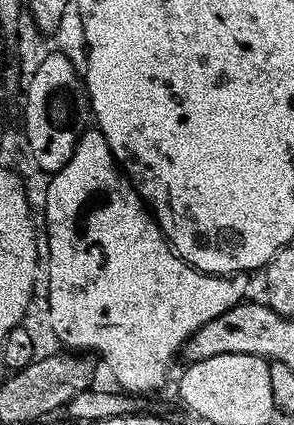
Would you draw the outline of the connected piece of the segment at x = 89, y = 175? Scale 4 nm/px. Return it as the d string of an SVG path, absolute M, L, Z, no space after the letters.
M89 128L82 134L77 142L76 151L69 161L68 172L63 175L52 175L51 192L57 198L49 198L45 202L45 230L49 233L49 322L57 333L61 342L69 346L86 346L89 350L98 350L103 361L109 365L111 373L117 377L116 384L122 391L131 395L148 396L152 390L157 390L165 382L165 373L169 370L169 361L177 354L177 349L192 336L193 333L202 328L229 309L231 302L227 291L221 287L222 279L211 274L202 274L201 271L193 269L189 263L183 261L177 255L177 251L169 244L169 239L161 230L146 203L140 194L133 189L132 182L124 175L121 168L114 160L110 146L106 142L100 130Z

